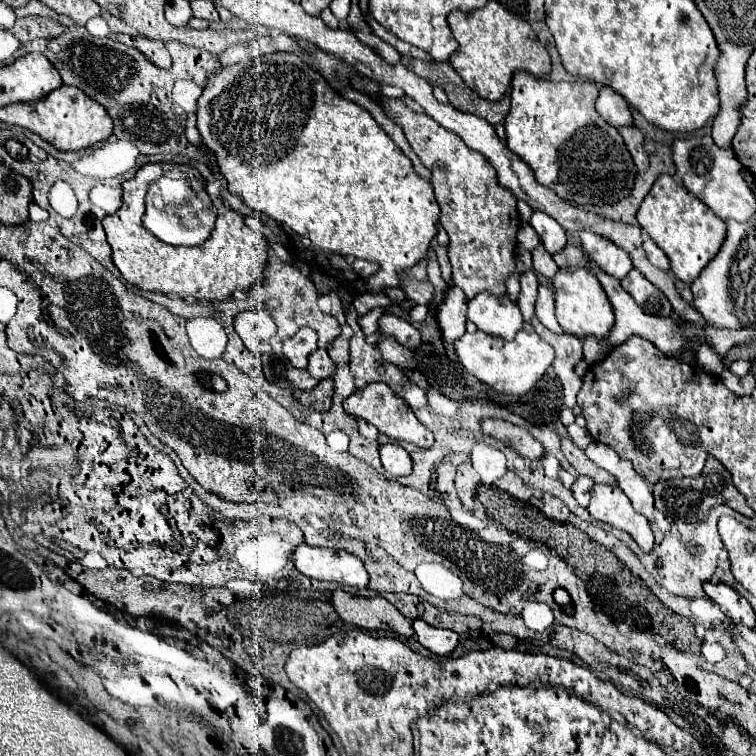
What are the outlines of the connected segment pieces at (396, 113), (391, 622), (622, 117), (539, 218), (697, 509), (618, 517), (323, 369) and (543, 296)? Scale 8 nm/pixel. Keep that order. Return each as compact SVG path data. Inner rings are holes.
M380 95L378 105L382 107L382 111L398 125L402 127L412 151L420 157L420 161L424 163L426 169L432 171L432 185L434 185L434 193L440 205L440 225L446 229L448 237L450 237L450 245L448 245L448 257L452 263L452 281L456 287L460 287L468 299L472 299L474 295L488 291L496 297L502 297L506 293L506 285L504 279L514 273L516 269L516 231L518 231L518 209L516 209L516 197L512 195L510 189L506 189L504 185L498 183L496 177L496 169L492 167L492 163L478 151L470 149L456 133L444 129L440 123L436 123L430 115L426 113L414 113L410 107L404 105L402 99L388 99L384 95Z
M346 591L332 595L332 605L346 623L354 623L368 631L394 631L400 637L410 639L414 635L412 623L404 619L398 609L380 595L356 597Z
M604 85L600 89L598 101L596 101L596 111L616 129L632 123L632 113L630 113L626 99L608 85Z
M534 211L530 225L536 229L536 233L540 235L544 247L548 253L556 253L562 251L562 247L566 245L568 237L566 231L558 225L558 221L554 221L550 215L542 213L542 211Z
M708 455L706 465L700 473L700 477L678 477L678 479L660 479L654 483L654 507L660 509L666 517L682 519L682 521L702 521L708 511L714 505L722 505L726 503L728 507L732 507L734 511L746 515L746 517L754 517L754 511L750 509L750 505L746 503L746 499L742 497L742 493L732 485L732 477L728 477L728 471L724 469L724 465L720 465L720 461L716 461L712 455Z
M594 483L590 489L588 511L594 519L630 533L642 551L648 553L654 547L654 535L648 519L630 505L618 485Z
M316 349L314 353L310 353L308 357L308 373L312 373L312 377L316 379L328 379L334 373L334 361L328 357L328 353L324 349Z
M544 285L538 287L536 315L538 315L538 319L540 319L550 331L562 333L562 327L558 325L558 321L556 321L556 317L554 317L554 293L552 293L548 287L544 287Z

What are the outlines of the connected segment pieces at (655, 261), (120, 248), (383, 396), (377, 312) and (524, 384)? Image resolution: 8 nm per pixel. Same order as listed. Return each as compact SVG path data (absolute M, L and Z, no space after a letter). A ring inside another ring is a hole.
M650 237L644 239L644 251L646 251L648 261L650 261L654 267L658 267L658 269L662 269L662 271L668 271L668 269L670 269L668 257L662 253L662 249L660 249Z
M160 163L142 165L132 179L126 179L122 183L122 207L114 215L106 215L102 221L108 243L114 243L110 245L112 257L122 277L142 291L158 291L164 295L174 293L182 299L194 297L198 301L222 301L228 299L228 293L232 293L232 289L250 289L262 277L262 271L266 267L268 241L252 227L248 227L240 213L226 207L222 199L214 199L218 209L216 227L200 247L168 245L148 233L148 229L144 229L144 195L148 191L148 185L162 173L164 171Z
M368 383L364 389L358 389L356 393L352 393L346 401L344 401L344 411L348 415L354 415L358 419L364 419L368 423L372 423L374 427L378 427L380 433L388 435L394 441L408 441L414 443L418 447L430 447L434 443L434 435L432 431L428 431L412 413L412 409L408 407L408 403L404 399L400 399L386 383Z
M373 309L368 313L368 315L362 315L360 319L358 319L358 325L362 327L362 331L364 331L364 335L374 335L376 331L378 331L378 319L380 319L380 315L384 313L384 309Z
M522 329L514 341L504 341L500 337L486 335L484 331L464 333L454 343L454 347L466 371L476 377L482 377L484 383L496 389L498 393L510 395L526 395L540 381L554 357L554 349L544 339L540 339L534 329Z

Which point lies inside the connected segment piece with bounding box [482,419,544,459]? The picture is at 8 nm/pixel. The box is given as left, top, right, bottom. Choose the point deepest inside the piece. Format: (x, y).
(518, 438)

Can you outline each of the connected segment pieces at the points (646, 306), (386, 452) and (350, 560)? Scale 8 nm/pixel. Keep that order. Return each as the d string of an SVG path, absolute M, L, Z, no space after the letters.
M632 269L628 273L628 277L624 277L624 281L620 281L620 283L634 297L634 301L644 309L644 313L658 315L658 317L672 315L670 301L638 269Z
M398 443L380 445L380 461L382 461L382 467L394 477L412 473L412 459L410 459L408 451L404 447L400 447Z
M302 543L294 551L292 561L296 569L310 579L340 581L358 589L366 589L368 585L368 573L364 563L356 555L346 551L310 547Z

